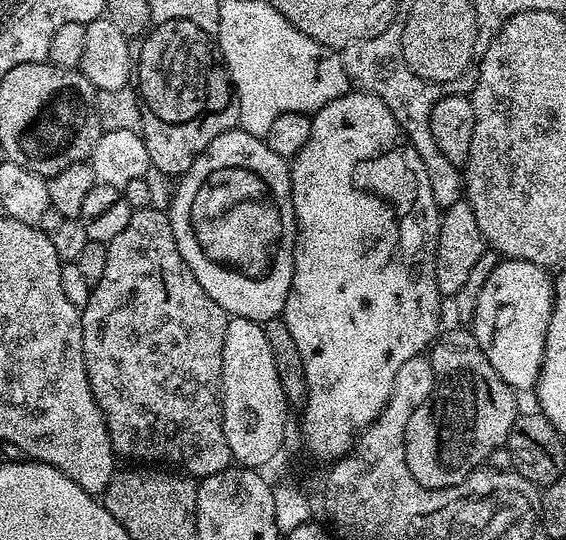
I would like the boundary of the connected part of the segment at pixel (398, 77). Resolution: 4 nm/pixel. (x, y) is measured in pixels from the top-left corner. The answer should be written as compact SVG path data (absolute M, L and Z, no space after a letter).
M395 19L384 31L380 31L380 35L376 35L372 39L364 39L356 43L348 43L348 47L340 50L342 58L342 66L346 72L347 78L351 82L354 81L359 90L364 93L370 93L373 97L378 97L384 103L384 107L388 107L388 111L392 111L392 115L396 119L396 123L402 132L406 134L406 140L412 143L412 147L420 155L420 159L424 163L424 167L428 171L428 183L432 187L432 199L436 199L439 210L446 210L448 207L455 205L457 201L463 200L464 197L464 177L460 172L459 166L448 163L446 156L440 152L440 147L436 147L436 139L432 139L432 107L436 107L438 100L444 96L442 86L438 83L426 83L412 79L412 74L404 63L404 51L402 50L402 36L404 35L404 20Z

